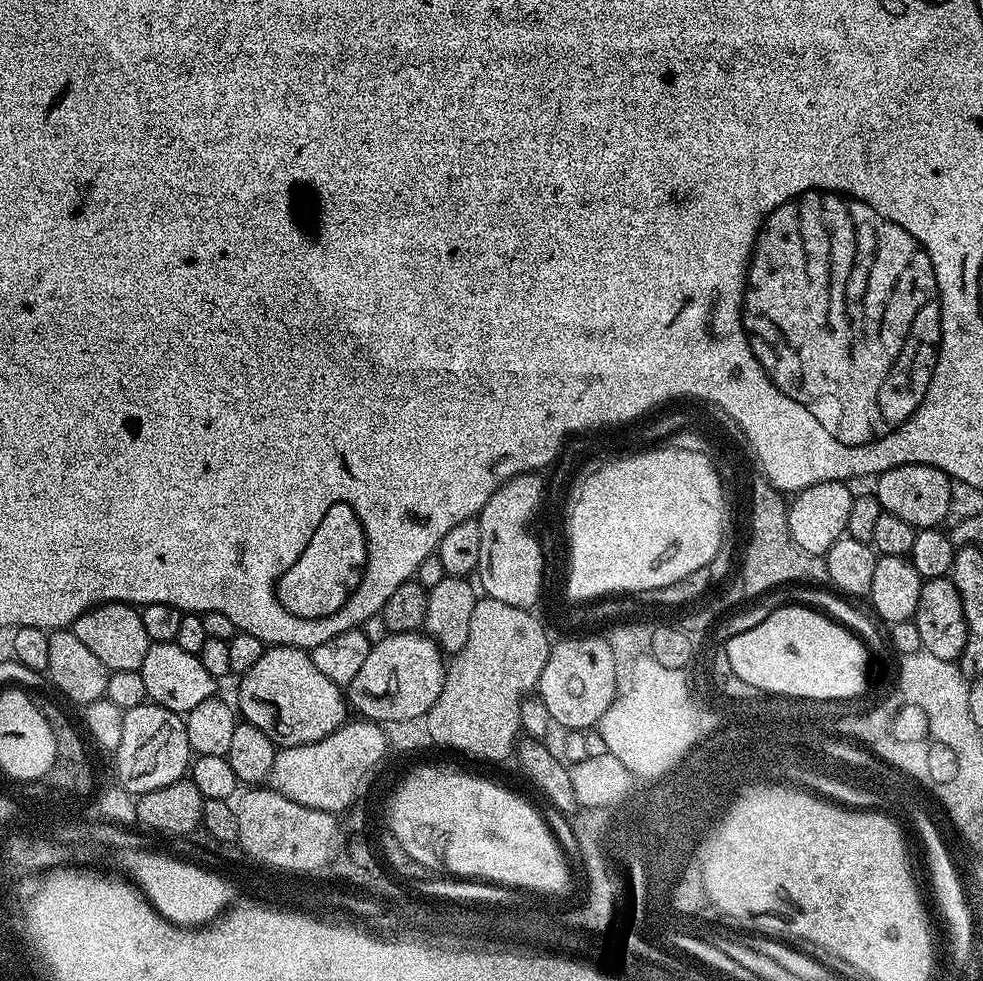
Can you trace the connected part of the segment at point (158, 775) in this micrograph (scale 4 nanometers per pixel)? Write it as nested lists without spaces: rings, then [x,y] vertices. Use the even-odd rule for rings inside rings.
[[[145,702],[127,709],[122,722],[122,742],[118,742],[115,767],[120,787],[133,794],[162,790],[170,782],[185,779],[194,753],[188,745],[184,716],[162,706]]]

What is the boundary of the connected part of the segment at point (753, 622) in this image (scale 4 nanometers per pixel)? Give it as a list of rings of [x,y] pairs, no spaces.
[[[783,585],[764,592],[763,595],[756,599],[739,605],[736,609],[723,615],[717,621],[714,628],[715,635],[728,639],[734,634],[740,633],[742,630],[750,630],[753,629],[754,626],[758,626],[758,624],[764,622],[774,610],[793,604],[813,607],[817,610],[824,611],[831,619],[843,625],[848,631],[855,632],[871,653],[876,654],[876,652],[882,651],[884,644],[886,648],[885,635],[883,638],[879,628],[874,624],[875,619],[867,611],[865,611],[866,613],[862,612],[858,607],[852,605],[855,603],[852,603],[849,599],[829,589],[811,585]]]

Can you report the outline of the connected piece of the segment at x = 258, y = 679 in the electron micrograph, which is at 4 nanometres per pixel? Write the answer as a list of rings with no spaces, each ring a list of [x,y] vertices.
[[[285,644],[265,647],[262,658],[258,658],[239,680],[240,689],[234,704],[243,723],[258,726],[258,730],[278,746],[288,748],[318,742],[345,723],[346,714],[350,712],[341,685],[330,682],[302,648]]]

